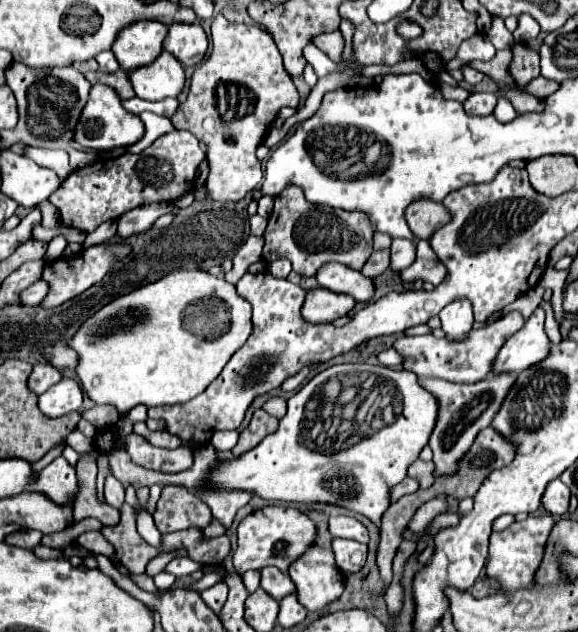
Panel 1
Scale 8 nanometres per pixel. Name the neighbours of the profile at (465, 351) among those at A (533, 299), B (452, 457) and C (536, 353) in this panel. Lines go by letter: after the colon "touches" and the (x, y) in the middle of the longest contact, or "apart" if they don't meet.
A: touches (515, 310)
B: touches (455, 382)
C: touches (503, 344)

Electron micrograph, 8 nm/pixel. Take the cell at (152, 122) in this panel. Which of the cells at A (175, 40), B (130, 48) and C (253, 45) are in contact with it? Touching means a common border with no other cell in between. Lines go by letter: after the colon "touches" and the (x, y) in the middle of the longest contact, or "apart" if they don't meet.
A: apart
B: apart
C: touches (172, 123)

